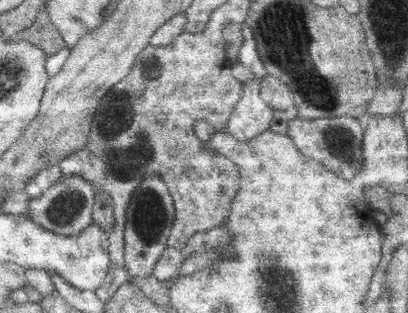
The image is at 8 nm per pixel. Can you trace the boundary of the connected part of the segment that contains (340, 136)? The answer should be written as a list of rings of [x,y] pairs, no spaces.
[[[292,112],[288,125],[287,134],[292,137],[294,144],[304,156],[310,156],[310,158],[320,161],[326,169],[340,178],[350,180],[361,172],[362,162],[364,162],[364,153],[362,153],[364,129],[358,123],[357,118],[340,116],[308,120],[300,118],[295,112]]]

